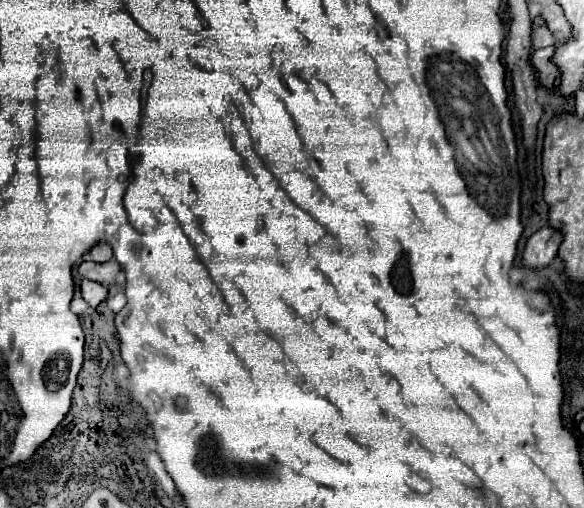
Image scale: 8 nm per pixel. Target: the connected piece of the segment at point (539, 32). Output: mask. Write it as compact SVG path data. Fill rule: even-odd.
M535 18L533 20L533 40L531 40L533 50L543 48L543 46L553 46L553 40L555 38L553 38L551 30L545 26L545 22L541 18Z

